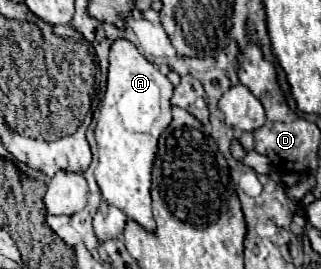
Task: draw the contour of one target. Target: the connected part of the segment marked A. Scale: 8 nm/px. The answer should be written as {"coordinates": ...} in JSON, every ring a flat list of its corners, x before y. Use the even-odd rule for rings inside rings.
{"coordinates":[[124,37,110,47,108,85,100,105,96,143,98,167,94,171,98,187,106,203,122,209,128,219,134,219,144,229,154,231,156,223,150,209,150,171,158,149,160,133,170,125,172,83]]}

